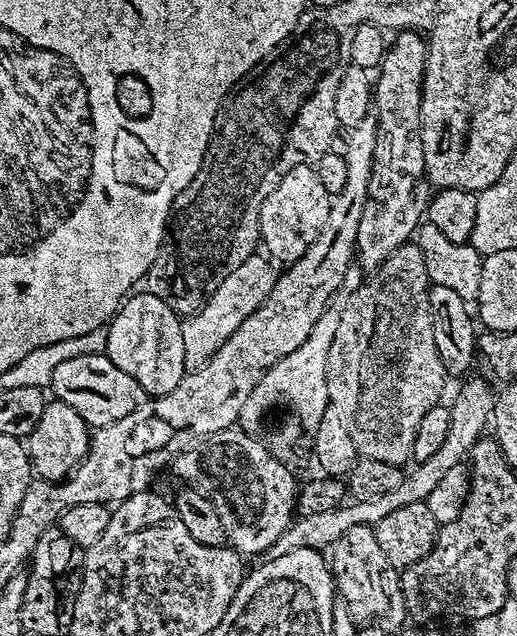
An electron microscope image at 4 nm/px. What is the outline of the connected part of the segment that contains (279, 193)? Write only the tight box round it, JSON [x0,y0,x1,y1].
[255,164,329,266]

